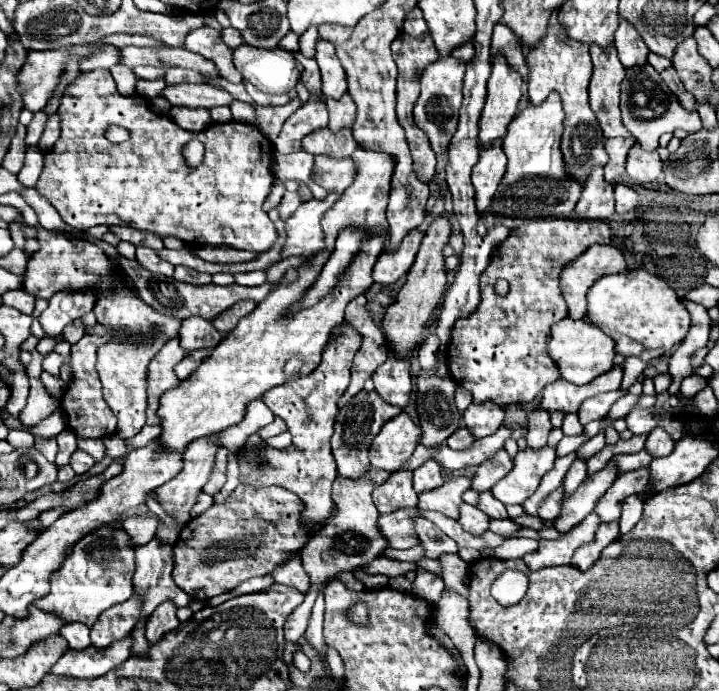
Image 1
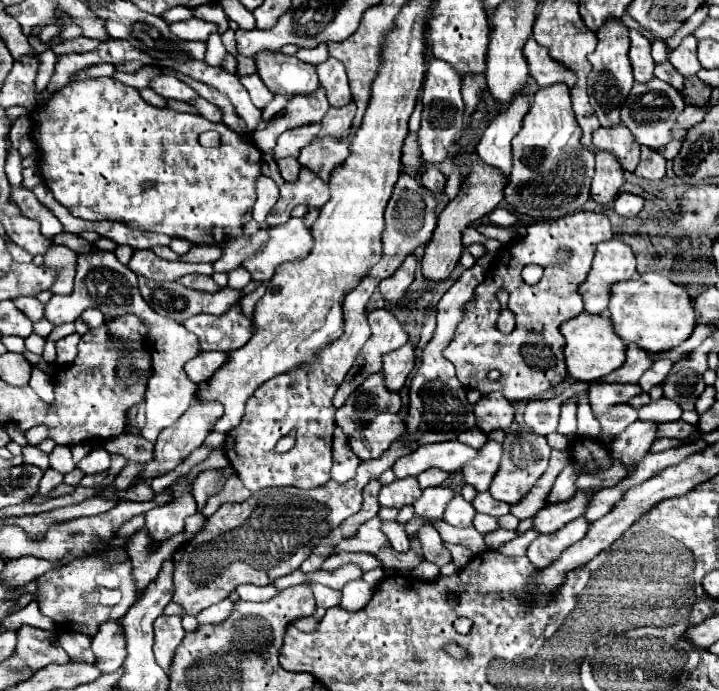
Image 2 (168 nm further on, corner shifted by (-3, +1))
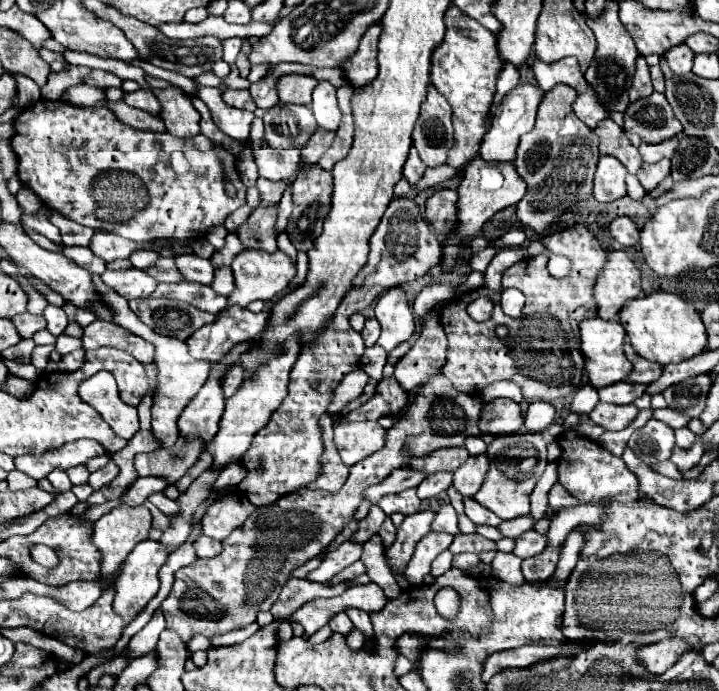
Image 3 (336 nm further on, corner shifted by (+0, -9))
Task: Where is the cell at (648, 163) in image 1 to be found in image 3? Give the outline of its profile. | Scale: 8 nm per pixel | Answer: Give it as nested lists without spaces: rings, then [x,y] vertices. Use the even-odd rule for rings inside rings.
[[[661,160],[661,162],[655,162],[655,164],[643,164],[637,172],[637,178],[643,184],[643,188],[647,192],[651,192],[669,174],[669,168],[671,168],[669,160]]]

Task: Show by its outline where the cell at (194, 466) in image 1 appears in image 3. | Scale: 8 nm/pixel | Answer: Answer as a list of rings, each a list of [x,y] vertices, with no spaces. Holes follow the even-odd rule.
[[[145,540],[145,542],[139,542],[135,550],[129,554],[129,558],[125,560],[123,574],[115,582],[115,604],[113,604],[117,614],[123,616],[125,624],[129,624],[129,620],[133,620],[135,614],[143,610],[147,602],[157,594],[159,590],[157,574],[161,566],[167,562],[167,558],[169,558],[169,546],[165,546],[161,540]]]

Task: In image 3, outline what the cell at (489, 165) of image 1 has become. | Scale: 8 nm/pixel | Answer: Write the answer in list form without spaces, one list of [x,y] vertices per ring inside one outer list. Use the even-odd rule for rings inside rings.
[[[519,84],[511,92],[507,92],[503,96],[501,104],[497,106],[497,110],[493,112],[491,126],[489,126],[487,134],[483,136],[483,142],[479,148],[479,158],[483,158],[485,162],[513,162],[519,138],[523,134],[527,134],[535,124],[535,114],[537,114],[541,96],[543,96],[543,92],[531,84]]]

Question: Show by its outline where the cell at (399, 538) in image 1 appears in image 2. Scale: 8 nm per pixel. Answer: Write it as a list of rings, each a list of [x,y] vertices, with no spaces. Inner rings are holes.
[[[372,518],[372,520],[364,522],[358,528],[358,534],[352,536],[352,538],[340,540],[338,546],[334,548],[334,552],[368,552],[368,554],[376,554],[388,542],[388,538],[380,530],[380,526],[382,526],[380,518]]]

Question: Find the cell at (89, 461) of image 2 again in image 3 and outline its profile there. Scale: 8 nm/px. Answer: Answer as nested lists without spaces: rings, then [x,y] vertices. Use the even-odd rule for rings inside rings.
[[[111,460],[105,468],[91,472],[91,476],[89,476],[89,484],[91,484],[91,488],[93,488],[93,490],[99,490],[99,488],[107,486],[107,484],[117,476],[117,472],[119,472],[119,468],[115,466],[113,460]]]

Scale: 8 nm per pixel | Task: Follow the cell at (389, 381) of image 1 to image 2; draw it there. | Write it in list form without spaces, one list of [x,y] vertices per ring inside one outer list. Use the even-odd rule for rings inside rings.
[[[404,344],[402,348],[388,352],[384,356],[384,378],[388,388],[392,388],[394,392],[400,392],[412,366],[414,366],[414,346],[412,344]]]

